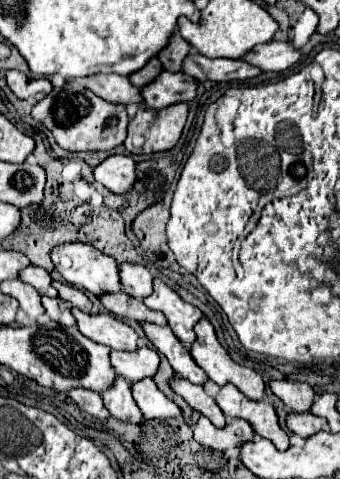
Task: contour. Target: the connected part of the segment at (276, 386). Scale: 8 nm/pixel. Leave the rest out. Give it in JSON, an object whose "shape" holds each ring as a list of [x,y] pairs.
{"shape":[[[273,379],[269,381],[271,391],[293,411],[293,413],[305,413],[311,409],[315,393],[307,383],[301,381],[287,381],[287,379]]]}

